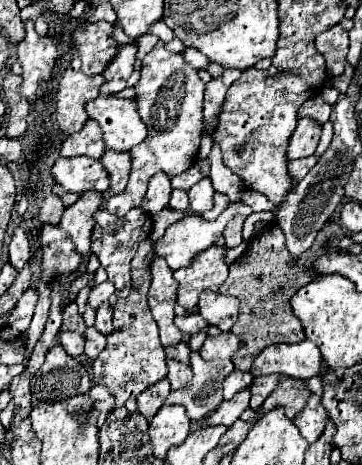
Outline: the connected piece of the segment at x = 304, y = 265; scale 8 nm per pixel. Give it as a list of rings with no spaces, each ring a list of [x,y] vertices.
[[[328,221],[322,227],[322,231],[318,233],[314,245],[306,253],[302,253],[296,259],[296,265],[292,267],[290,265],[292,255],[288,253],[286,245],[284,245],[284,233],[274,223],[272,229],[264,231],[262,235],[256,235],[250,241],[248,251],[230,265],[230,275],[222,283],[222,287],[218,291],[222,295],[232,295],[232,297],[240,299],[240,315],[238,315],[238,321],[234,323],[234,327],[232,327],[232,333],[242,339],[238,351],[232,355],[232,363],[236,365],[236,369],[250,371],[252,361],[260,355],[260,351],[264,347],[280,345],[280,343],[300,343],[300,341],[304,341],[304,329],[302,329],[302,325],[298,323],[298,319],[294,317],[294,313],[290,309],[290,297],[300,287],[304,287],[306,283],[310,283],[312,279],[318,277],[318,275],[310,273],[310,267],[320,255],[330,253],[330,251],[346,253],[344,249],[336,249],[336,247],[326,249],[328,237],[342,237],[342,235],[344,235],[344,229],[338,223]]]

